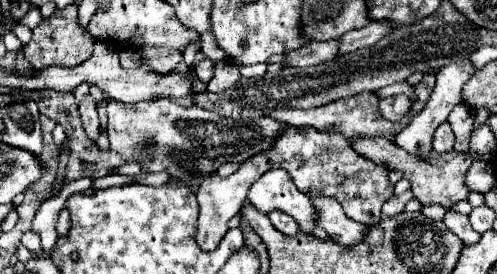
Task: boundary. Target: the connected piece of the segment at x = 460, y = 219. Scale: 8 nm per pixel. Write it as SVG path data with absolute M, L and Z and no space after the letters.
M452 208L446 210L444 224L448 226L448 230L452 230L452 234L456 234L464 242L464 246L472 246L472 244L476 244L480 240L480 234L472 230L470 220L464 214L454 212Z

